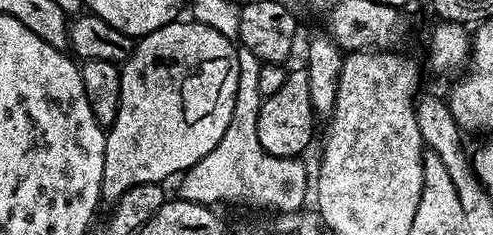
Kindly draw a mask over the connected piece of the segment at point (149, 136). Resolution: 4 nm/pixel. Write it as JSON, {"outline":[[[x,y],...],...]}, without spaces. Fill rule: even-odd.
{"outline":[[[177,20],[158,28],[154,32],[145,34],[132,47],[131,56],[120,66],[120,103],[118,104],[118,116],[112,127],[104,135],[104,171],[102,172],[102,184],[100,185],[100,197],[105,203],[111,204],[125,194],[130,188],[147,182],[163,183],[164,178],[171,174],[183,175],[185,170],[198,164],[202,156],[214,152],[214,144],[222,140],[226,127],[230,124],[230,116],[234,116],[234,100],[238,92],[238,56],[237,47],[233,39],[222,36],[216,30],[209,30],[206,24],[195,20]]]}

